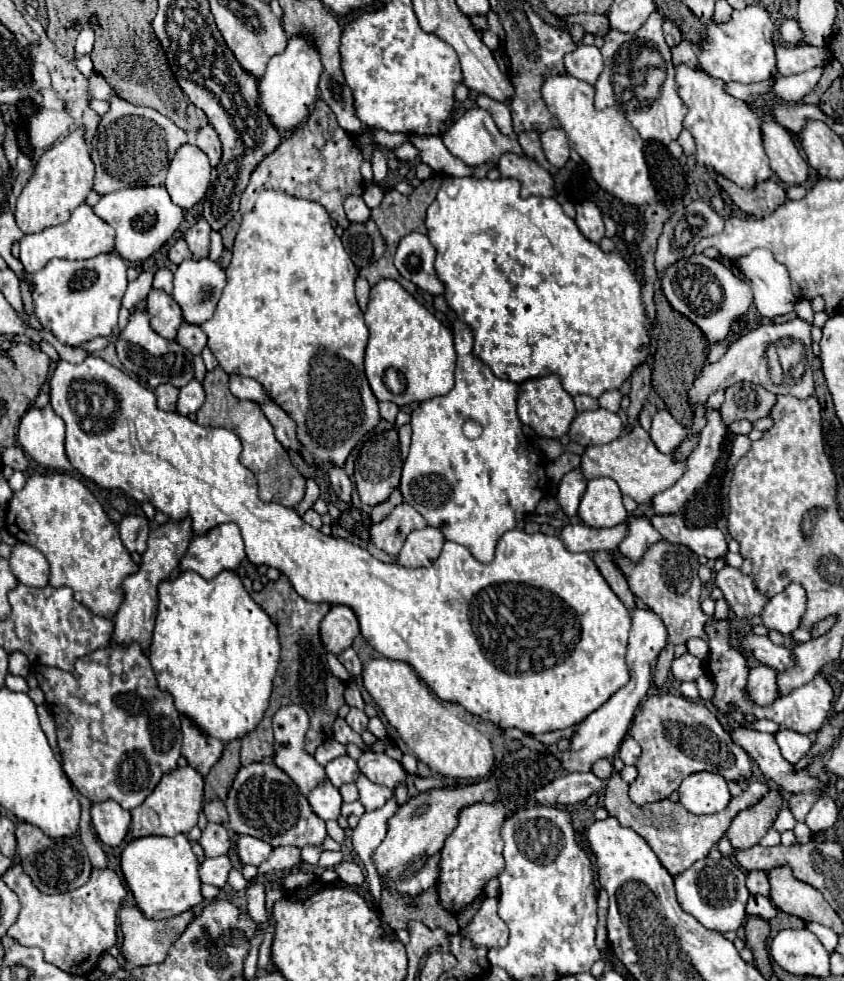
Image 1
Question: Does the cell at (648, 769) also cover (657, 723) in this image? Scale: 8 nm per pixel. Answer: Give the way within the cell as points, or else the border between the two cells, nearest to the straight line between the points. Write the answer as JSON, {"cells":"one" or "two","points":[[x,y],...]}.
{"cells":"one","points":[[651,772],[663,768]]}

